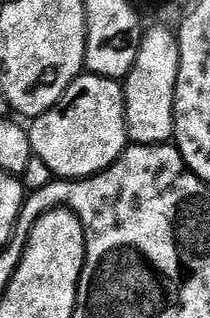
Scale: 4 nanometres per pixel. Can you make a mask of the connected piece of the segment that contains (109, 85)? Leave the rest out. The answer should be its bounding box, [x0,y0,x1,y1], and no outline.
[30,74,129,180]

